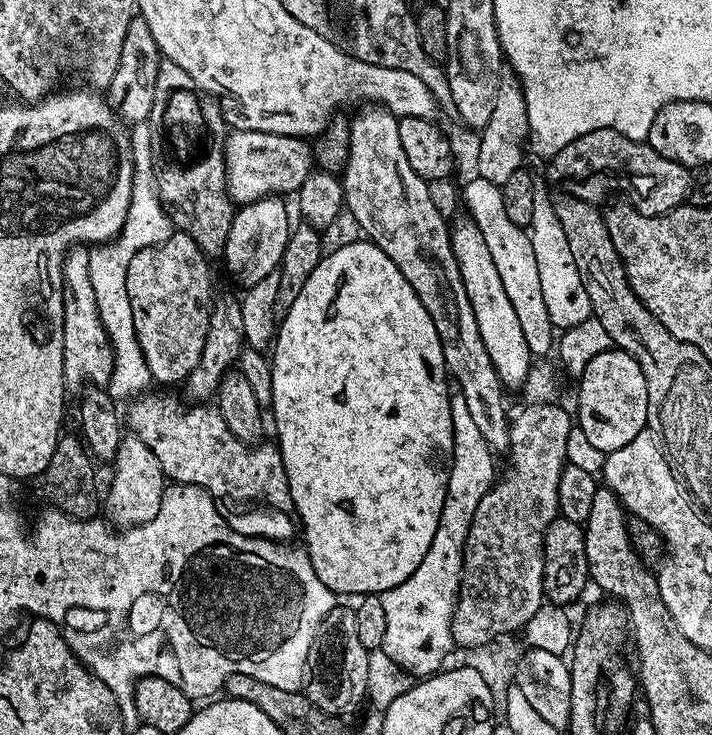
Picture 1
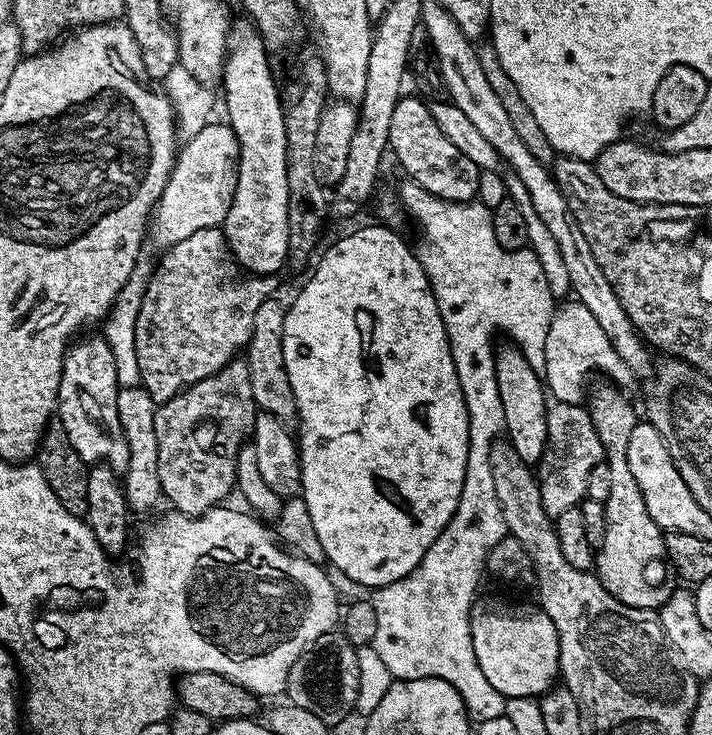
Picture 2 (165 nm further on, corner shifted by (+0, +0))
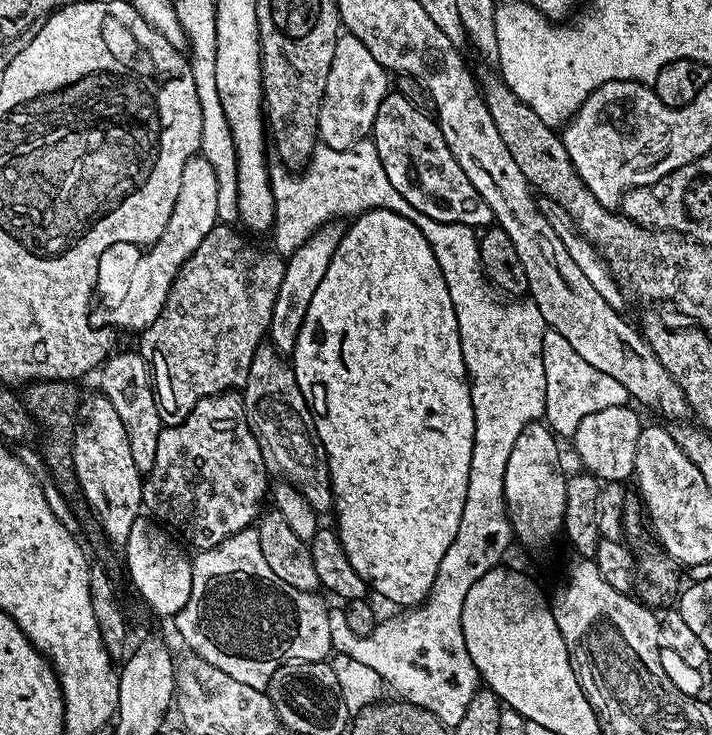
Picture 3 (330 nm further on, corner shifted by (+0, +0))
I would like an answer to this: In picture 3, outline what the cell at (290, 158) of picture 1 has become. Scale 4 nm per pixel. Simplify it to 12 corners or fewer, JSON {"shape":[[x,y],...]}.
{"shape":[[203,154],[144,251],[98,262],[95,319],[149,328],[180,267],[216,227],[218,178]]}

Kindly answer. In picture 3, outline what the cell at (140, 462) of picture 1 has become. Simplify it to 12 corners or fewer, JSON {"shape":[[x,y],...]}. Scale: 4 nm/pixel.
{"shape":[[139,351],[109,356],[99,391],[128,431],[146,474],[162,427],[150,365]]}

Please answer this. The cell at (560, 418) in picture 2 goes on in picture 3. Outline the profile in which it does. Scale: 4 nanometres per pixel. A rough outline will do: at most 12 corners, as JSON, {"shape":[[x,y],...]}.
{"shape":[[632,406],[582,418],[570,438],[602,482],[636,471],[642,421]]}

